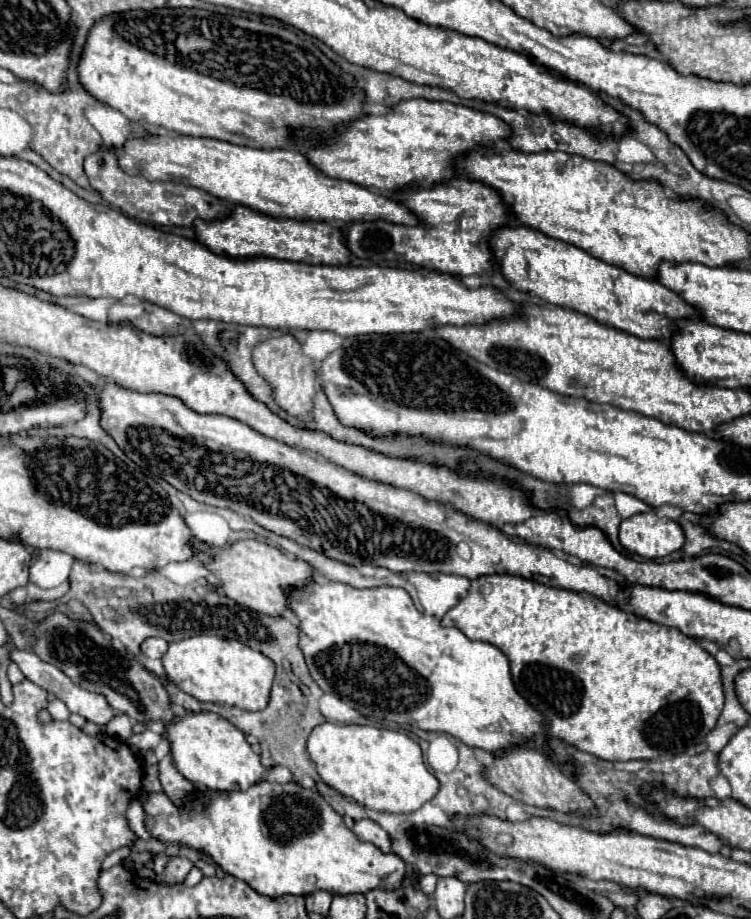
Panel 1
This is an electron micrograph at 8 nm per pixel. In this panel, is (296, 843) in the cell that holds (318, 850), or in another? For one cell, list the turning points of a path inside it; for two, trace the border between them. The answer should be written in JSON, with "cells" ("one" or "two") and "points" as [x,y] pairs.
{"cells":"one","points":[[319,844]]}

